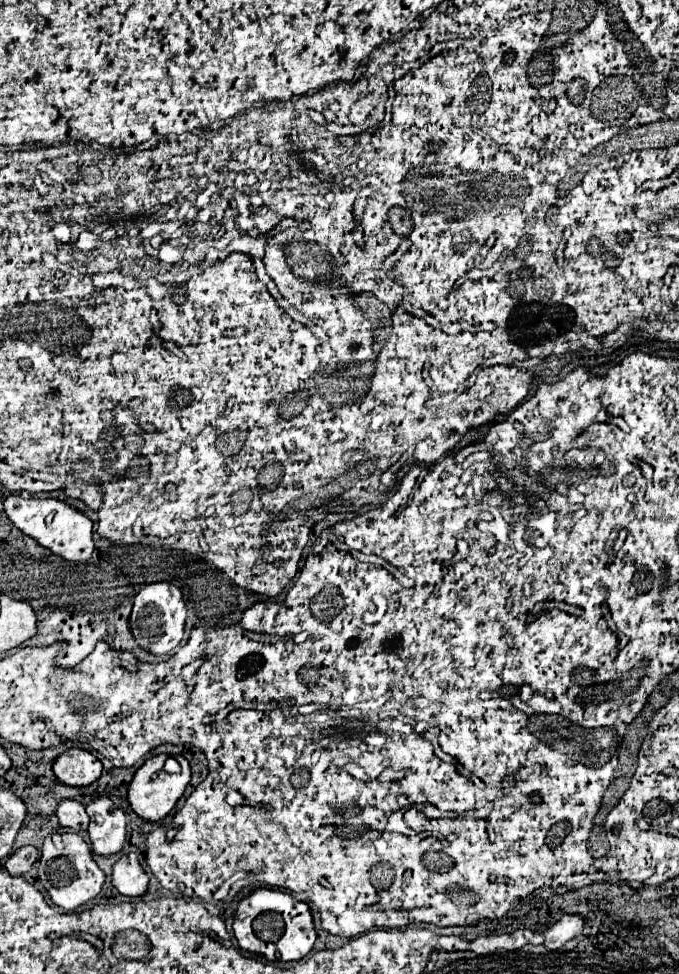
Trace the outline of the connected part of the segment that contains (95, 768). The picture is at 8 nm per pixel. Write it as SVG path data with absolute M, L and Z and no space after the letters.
M79 748L67 750L53 764L53 772L57 780L61 784L75 786L75 788L93 784L101 776L101 770L103 770L101 762L91 752L85 752Z

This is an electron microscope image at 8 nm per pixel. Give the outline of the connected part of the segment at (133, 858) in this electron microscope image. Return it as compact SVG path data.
M127 852L119 858L119 862L113 866L113 886L129 896L137 898L147 892L149 876L139 864L139 856L135 852Z

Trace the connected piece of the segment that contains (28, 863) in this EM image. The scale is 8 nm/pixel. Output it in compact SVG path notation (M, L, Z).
M23 846L19 850L15 850L7 862L5 862L5 870L11 874L11 876L23 876L25 872L31 870L31 866L35 864L37 860L37 850L33 846Z

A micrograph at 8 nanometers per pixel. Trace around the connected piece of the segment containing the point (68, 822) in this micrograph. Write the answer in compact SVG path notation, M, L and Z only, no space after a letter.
M63 800L57 806L57 818L63 828L73 828L75 832L83 832L89 826L89 816L85 812L85 806L75 800Z

